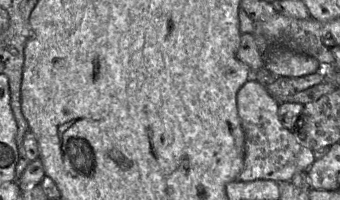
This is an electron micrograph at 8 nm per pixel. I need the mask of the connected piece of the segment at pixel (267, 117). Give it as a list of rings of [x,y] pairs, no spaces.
[[[255,79],[247,81],[237,93],[237,110],[245,136],[244,167],[239,181],[273,180],[287,183],[292,177],[309,167],[317,153],[304,146],[294,131],[285,128],[278,116],[279,102],[267,87]]]

